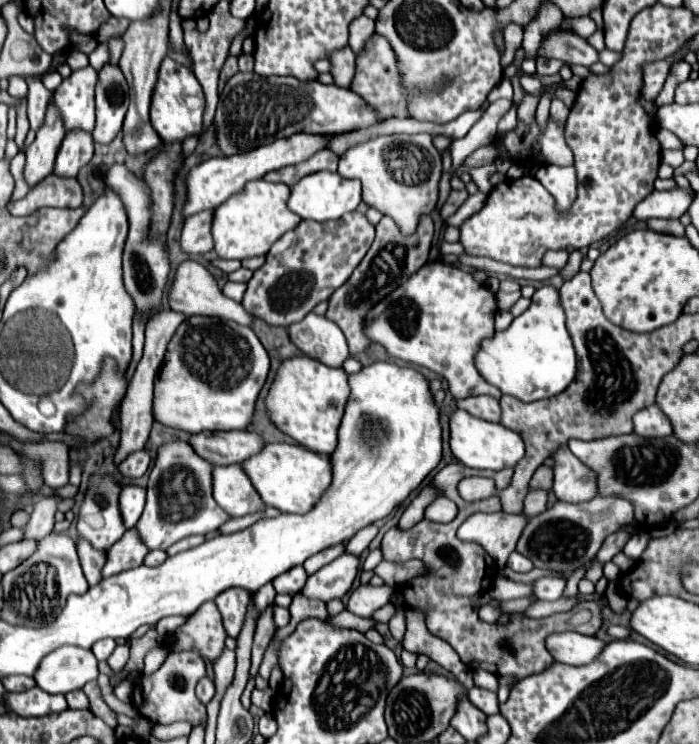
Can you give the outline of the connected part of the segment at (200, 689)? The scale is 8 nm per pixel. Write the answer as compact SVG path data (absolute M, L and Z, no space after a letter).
M202 677L202 679L198 681L196 695L198 695L198 699L200 699L204 705L208 705L208 701L214 697L214 681L212 681L210 677Z

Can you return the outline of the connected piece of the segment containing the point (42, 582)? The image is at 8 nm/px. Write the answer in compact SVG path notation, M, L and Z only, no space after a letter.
M52 531L40 539L36 551L24 563L2 577L2 585L6 601L6 609L2 609L2 621L26 627L48 625L64 609L66 597L70 593L86 593L88 589L88 581L82 573L74 541L66 533L58 531Z

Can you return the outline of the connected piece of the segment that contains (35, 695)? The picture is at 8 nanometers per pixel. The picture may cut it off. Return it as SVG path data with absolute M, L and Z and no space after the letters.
M40 687L28 689L26 693L8 693L8 707L24 717L44 717L68 709L64 695L50 695Z

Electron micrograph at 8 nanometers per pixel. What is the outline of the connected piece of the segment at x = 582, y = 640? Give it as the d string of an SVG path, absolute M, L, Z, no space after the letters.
M566 631L566 633L558 633L558 635L550 635L546 641L546 647L550 649L552 657L558 663L578 667L578 665L588 665L588 663L596 661L598 653L602 653L606 643L598 637Z

